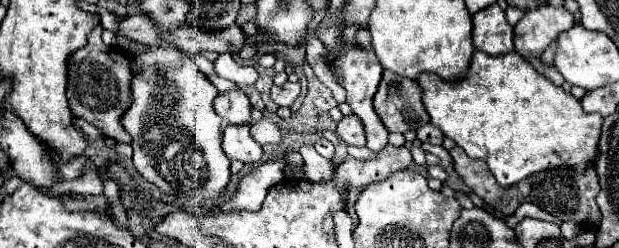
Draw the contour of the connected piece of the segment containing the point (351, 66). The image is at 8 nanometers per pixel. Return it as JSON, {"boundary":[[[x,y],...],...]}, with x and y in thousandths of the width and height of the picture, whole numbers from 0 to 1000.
{"boundary":[[[525,81],[522,97],[515,97],[515,153],[525,177],[528,210],[532,210],[532,258],[544,266],[544,331],[561,363],[561,419],[567,427],[570,460],[577,460],[590,508],[590,548],[593,548],[593,597],[612,613],[625,589],[625,524],[619,516],[619,492],[609,476],[609,460],[603,452],[603,387],[609,371],[609,347],[616,331],[616,298],[619,298],[619,266],[612,258],[612,242],[603,226],[603,210],[590,210],[583,194],[567,194],[564,210],[541,210],[548,194],[548,145],[551,121],[548,113],[535,113],[535,89]]]}

